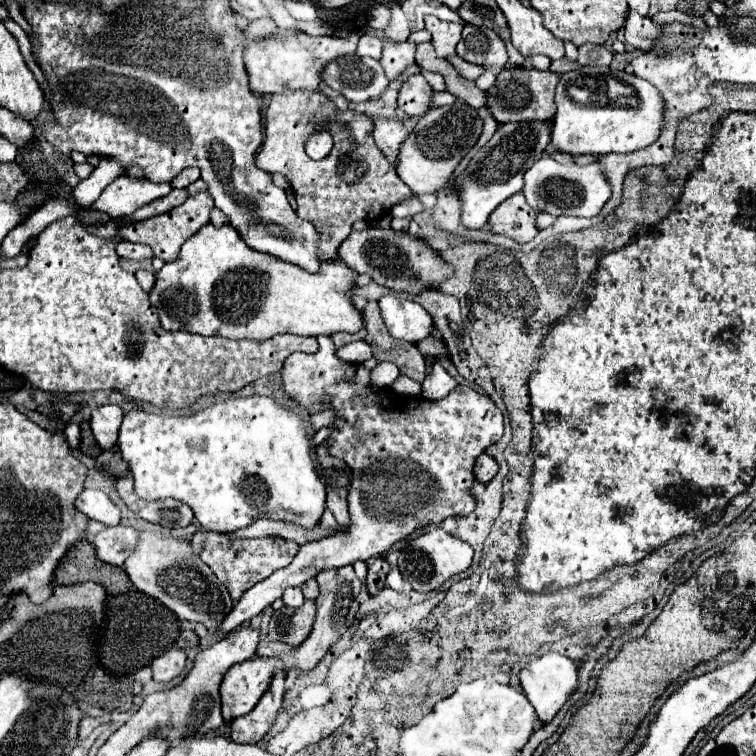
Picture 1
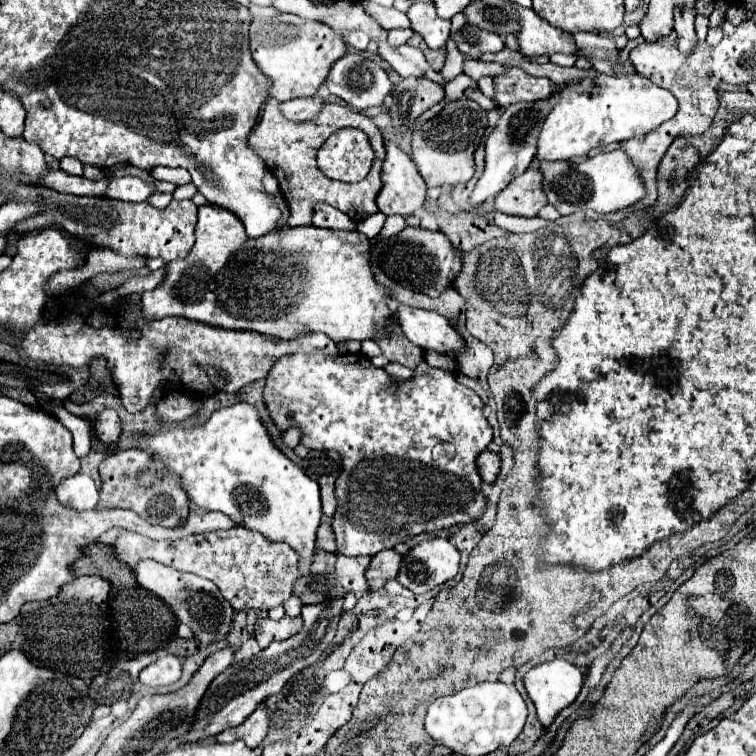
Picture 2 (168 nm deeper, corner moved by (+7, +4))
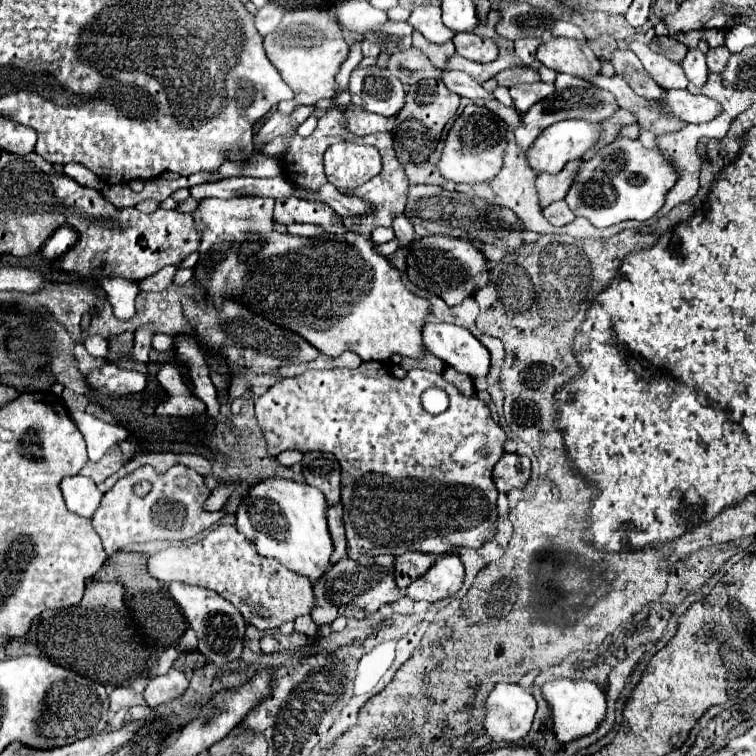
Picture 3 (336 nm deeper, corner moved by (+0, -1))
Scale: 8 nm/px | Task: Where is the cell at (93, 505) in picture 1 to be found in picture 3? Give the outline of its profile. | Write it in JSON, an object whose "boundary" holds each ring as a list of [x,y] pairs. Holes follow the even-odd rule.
{"boundary":[[[84,475],[66,477],[60,489],[64,495],[66,507],[80,517],[92,517],[102,501],[102,493],[98,491],[96,483]]]}

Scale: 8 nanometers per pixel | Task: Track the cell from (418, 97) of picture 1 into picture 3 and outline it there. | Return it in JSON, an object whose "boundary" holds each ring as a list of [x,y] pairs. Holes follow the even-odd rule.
{"boundary":[[[428,79],[428,81],[416,83],[416,85],[410,85],[410,89],[406,93],[404,109],[394,117],[394,129],[392,129],[394,151],[396,151],[398,161],[400,163],[426,161],[440,137],[440,131],[444,129],[448,119],[456,113],[458,103],[460,103],[460,97],[456,93],[448,91],[444,87],[444,83],[438,79]]]}

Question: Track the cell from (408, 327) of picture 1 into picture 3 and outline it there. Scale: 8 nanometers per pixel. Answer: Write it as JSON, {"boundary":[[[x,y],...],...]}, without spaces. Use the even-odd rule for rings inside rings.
{"boundary":[[[426,321],[422,327],[422,339],[430,353],[454,367],[458,373],[466,373],[470,377],[488,375],[490,355],[468,329],[452,323]]]}

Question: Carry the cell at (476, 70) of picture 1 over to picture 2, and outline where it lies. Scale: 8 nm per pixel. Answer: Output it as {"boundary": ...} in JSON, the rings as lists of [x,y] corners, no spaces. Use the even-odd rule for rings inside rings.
{"boundary":[[[467,58],[465,60],[465,66],[463,66],[463,72],[467,76],[471,76],[473,80],[479,80],[483,76],[499,76],[505,72],[505,66],[501,64],[487,64],[487,62],[479,62],[479,60],[473,60],[473,58]]]}

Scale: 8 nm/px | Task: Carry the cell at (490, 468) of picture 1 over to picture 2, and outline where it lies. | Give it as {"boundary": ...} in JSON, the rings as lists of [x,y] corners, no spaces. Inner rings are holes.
{"boundary":[[[485,450],[485,452],[477,458],[477,466],[479,466],[479,474],[481,474],[483,482],[493,484],[495,478],[499,476],[499,470],[501,470],[501,458],[499,458],[499,454]]]}

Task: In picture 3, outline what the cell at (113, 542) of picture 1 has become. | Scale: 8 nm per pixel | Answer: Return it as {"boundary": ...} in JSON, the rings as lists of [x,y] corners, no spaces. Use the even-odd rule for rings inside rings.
{"boundary":[[[220,525],[220,527],[212,529],[204,539],[194,541],[190,545],[182,543],[182,545],[174,545],[174,549],[150,553],[148,555],[148,571],[152,577],[156,577],[158,581],[164,581],[164,583],[166,581],[182,581],[182,583],[214,589],[242,613],[246,623],[252,623],[258,629],[278,629],[284,621],[294,621],[298,615],[310,613],[310,609],[314,605],[310,579],[286,569],[278,559],[262,557],[256,551],[256,545],[252,545],[252,541],[248,541],[234,525]]]}

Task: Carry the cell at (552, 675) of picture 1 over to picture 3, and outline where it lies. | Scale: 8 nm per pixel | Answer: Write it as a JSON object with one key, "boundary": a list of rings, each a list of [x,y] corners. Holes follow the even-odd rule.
{"boundary":[[[554,679],[542,685],[542,697],[550,705],[554,735],[558,743],[570,743],[582,735],[592,733],[606,715],[604,691],[588,679]]]}

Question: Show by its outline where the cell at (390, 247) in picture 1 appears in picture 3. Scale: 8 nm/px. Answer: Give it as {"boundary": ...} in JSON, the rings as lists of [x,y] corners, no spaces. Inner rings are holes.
{"boundary":[[[428,235],[414,239],[408,245],[406,273],[416,287],[438,295],[448,305],[458,305],[464,297],[470,297],[476,289],[488,283],[486,259],[480,249],[466,239],[452,239],[444,235]]]}

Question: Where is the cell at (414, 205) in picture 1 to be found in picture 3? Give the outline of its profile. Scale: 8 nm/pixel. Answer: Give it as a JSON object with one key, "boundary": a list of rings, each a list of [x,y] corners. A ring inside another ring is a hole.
{"boundary":[[[396,215],[396,219],[392,221],[392,229],[400,241],[400,247],[408,245],[414,239],[414,225],[406,215]]]}

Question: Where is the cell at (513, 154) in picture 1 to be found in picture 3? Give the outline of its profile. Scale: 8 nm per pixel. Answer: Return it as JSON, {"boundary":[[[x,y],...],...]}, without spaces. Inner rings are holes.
{"boundary":[[[558,73],[556,75],[556,91],[554,95],[546,97],[544,101],[532,105],[524,115],[522,115],[522,123],[520,127],[516,127],[514,135],[516,135],[516,145],[522,153],[526,153],[532,145],[532,141],[546,129],[550,127],[552,123],[558,123],[562,119],[572,119],[572,117],[584,117],[588,121],[604,121],[608,119],[614,111],[618,109],[616,105],[616,99],[614,95],[610,95],[608,91],[604,89],[598,89],[596,85],[584,81],[584,79],[578,79],[574,75],[568,75],[568,73]]]}

